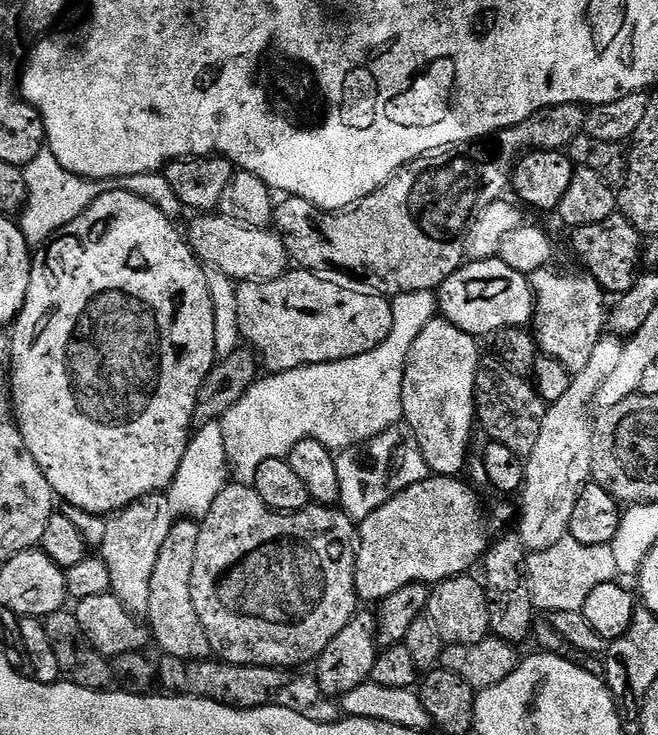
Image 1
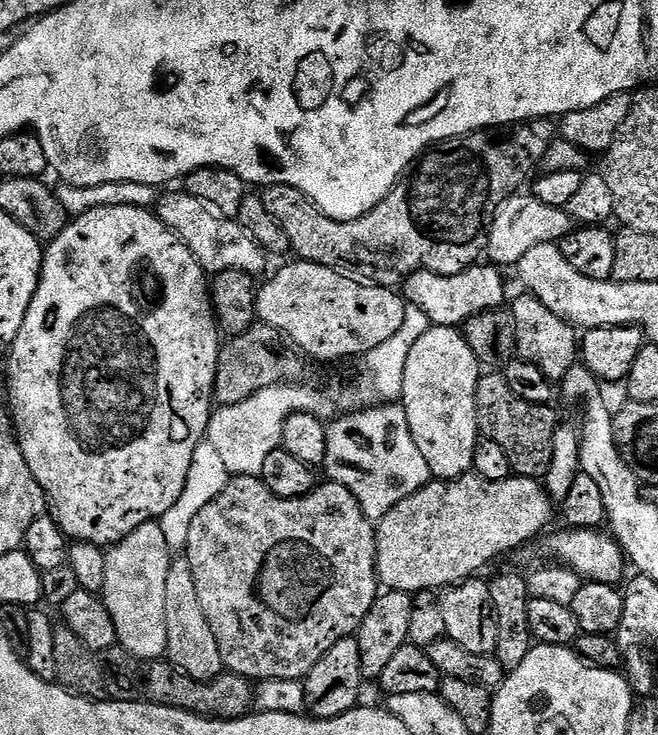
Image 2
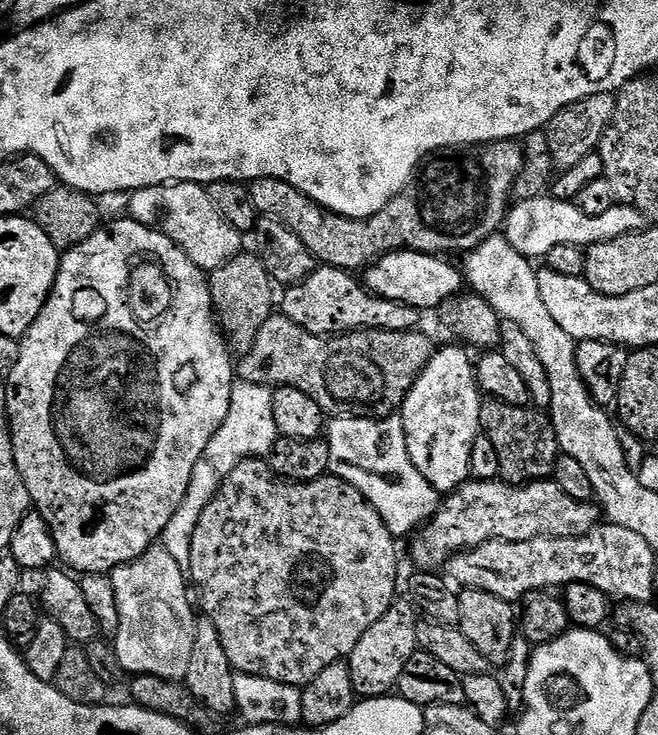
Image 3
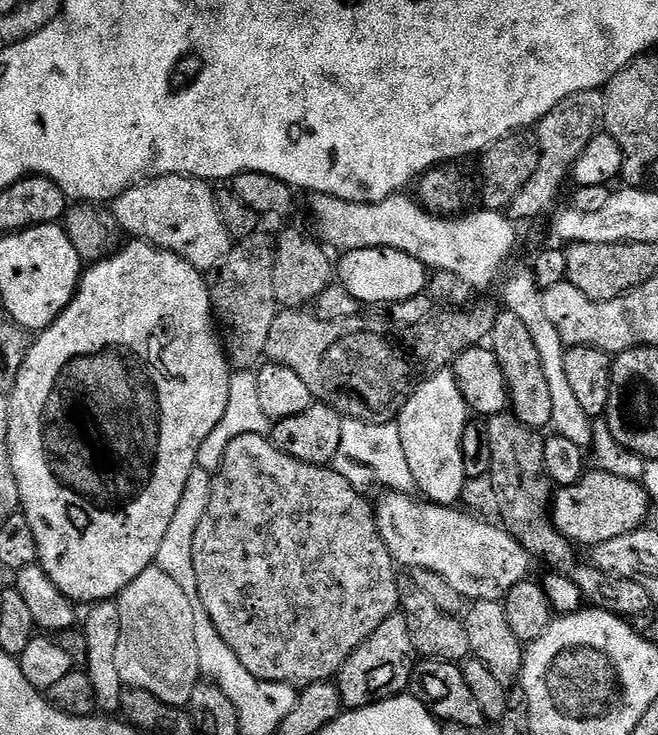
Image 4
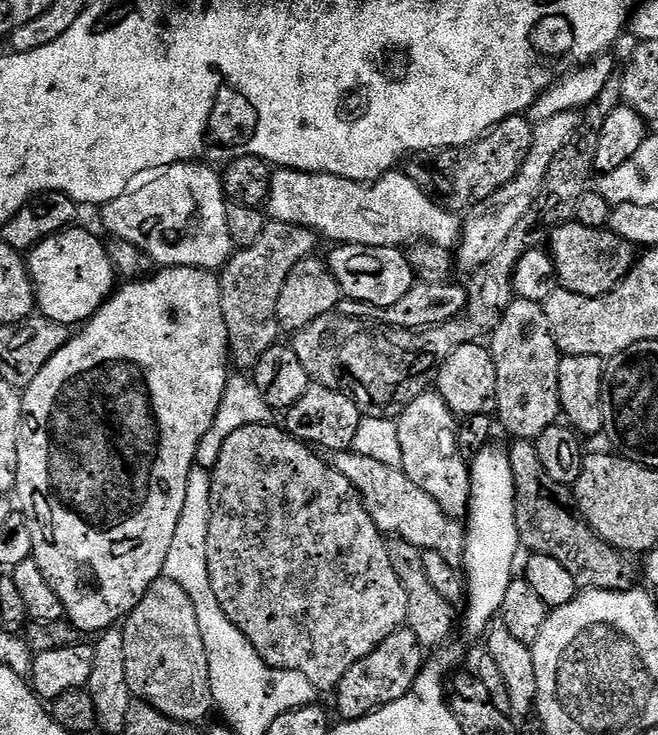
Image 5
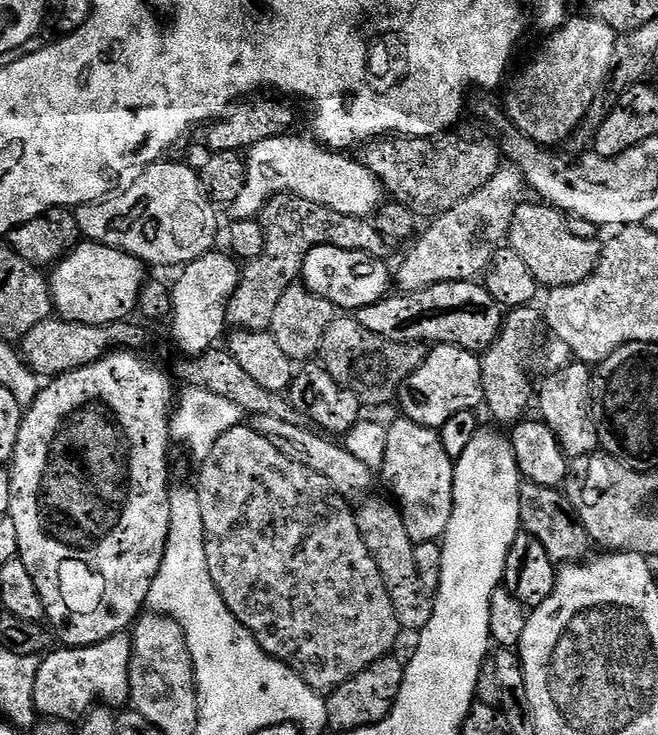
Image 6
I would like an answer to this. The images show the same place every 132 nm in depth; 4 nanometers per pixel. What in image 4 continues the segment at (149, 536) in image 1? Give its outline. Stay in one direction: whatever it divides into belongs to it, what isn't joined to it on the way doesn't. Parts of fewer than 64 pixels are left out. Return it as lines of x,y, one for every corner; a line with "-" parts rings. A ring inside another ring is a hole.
158,566
142,570
118,597
121,637
115,651
115,665
125,689
137,688
154,694
171,708
187,709
202,677
198,666
198,645
194,643
194,610
186,590

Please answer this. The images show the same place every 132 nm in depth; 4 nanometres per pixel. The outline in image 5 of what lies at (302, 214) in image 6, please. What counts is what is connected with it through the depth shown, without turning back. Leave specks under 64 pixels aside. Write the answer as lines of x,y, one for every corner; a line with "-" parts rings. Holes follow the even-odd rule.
275,222
265,223
263,230
258,234
258,238
254,238
254,242
250,246
240,248
239,250
233,251
230,256
227,257
226,263
219,269
218,272
218,316
224,319
224,332
228,335
228,348
232,351
232,356
240,364
248,364
247,366
255,365
256,361
261,356
265,355
269,351
268,348
272,344
272,332
273,329
270,325
273,323
273,312
275,310
276,296
279,293
280,284
286,279
287,275
290,274
292,268
297,265
303,265
308,259
307,256
311,254
316,248
318,243
318,237
315,232
309,231
308,228
299,228
296,224
277,224

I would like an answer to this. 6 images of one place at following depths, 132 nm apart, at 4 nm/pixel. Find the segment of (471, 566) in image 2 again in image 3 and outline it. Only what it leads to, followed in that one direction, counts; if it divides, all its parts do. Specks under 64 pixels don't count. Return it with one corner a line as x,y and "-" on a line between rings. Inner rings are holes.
552,478
533,480
519,486
499,479
475,480
445,495
440,509
419,529
415,537
418,563
443,565
448,557
482,546
488,540
526,542
537,540
539,536
585,536
602,520
601,509
595,503
576,501

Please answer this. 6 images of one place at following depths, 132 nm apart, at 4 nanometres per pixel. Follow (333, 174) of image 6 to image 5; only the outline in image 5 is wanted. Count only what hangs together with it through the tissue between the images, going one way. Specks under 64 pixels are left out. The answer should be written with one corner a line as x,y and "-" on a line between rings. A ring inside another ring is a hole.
289,168
273,171
270,176
266,207
267,215
277,224
296,224
299,228
308,228
317,237
333,240
336,246
357,244
359,248
373,250
396,250
417,241
428,241
437,246
451,249
457,243
462,231
461,221
447,208
432,201
411,178
403,171
393,170
378,180
357,182
343,180
337,176
327,176
321,172
295,172

